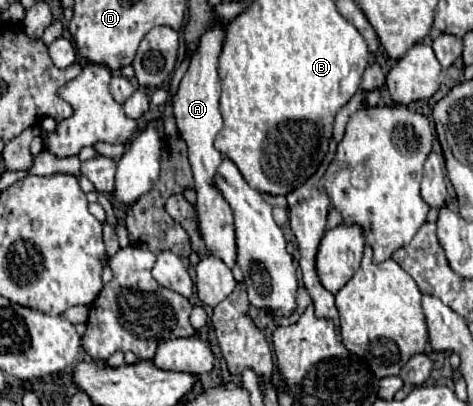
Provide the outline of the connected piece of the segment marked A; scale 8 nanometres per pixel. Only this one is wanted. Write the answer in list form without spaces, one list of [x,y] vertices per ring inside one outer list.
[[[213,28],[203,34],[197,52],[191,58],[189,70],[185,72],[175,96],[173,96],[173,118],[177,120],[179,134],[187,142],[189,148],[189,164],[193,168],[195,178],[195,192],[197,192],[197,214],[199,214],[199,230],[205,240],[205,246],[211,250],[213,256],[221,258],[229,268],[237,260],[237,244],[235,244],[235,222],[231,206],[223,200],[217,184],[215,174],[219,164],[223,162],[221,152],[213,146],[217,132],[223,128],[223,120],[219,114],[219,76],[217,76],[217,58],[223,46],[225,30]]]

